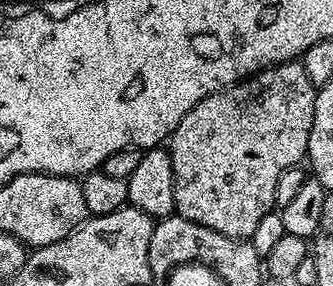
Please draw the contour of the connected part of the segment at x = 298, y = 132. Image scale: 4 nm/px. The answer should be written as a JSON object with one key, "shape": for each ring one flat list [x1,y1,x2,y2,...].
{"shape":[[300,60,285,61,282,65,272,65,270,69,264,70,246,80,239,81,235,85,228,85,227,88,219,90,217,93,207,95,183,119,174,127,171,136,167,141,171,167,173,168,173,182,175,183,175,209,180,216,189,221,194,221,200,225,211,227,228,237,238,239,252,238,254,231,259,227,259,223,270,216,271,210,277,205,275,199,275,187,279,187,279,179,287,170,300,166,303,158,309,152,309,136,311,135,311,123,315,115,315,99,317,89,307,79,307,71,301,65]]}

